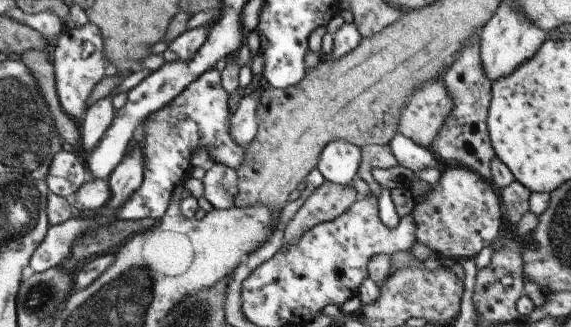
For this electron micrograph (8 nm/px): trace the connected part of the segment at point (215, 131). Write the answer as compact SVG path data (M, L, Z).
M213 68L189 83L165 107L147 115L147 119L141 123L143 139L138 143L144 155L142 182L137 191L119 205L115 211L117 219L149 217L157 221L163 217L171 189L185 183L192 168L190 157L199 147L207 151L213 164L238 171L245 153L243 146L236 144L229 134L229 117L232 114L227 104L228 98L228 92L221 87L220 72Z

